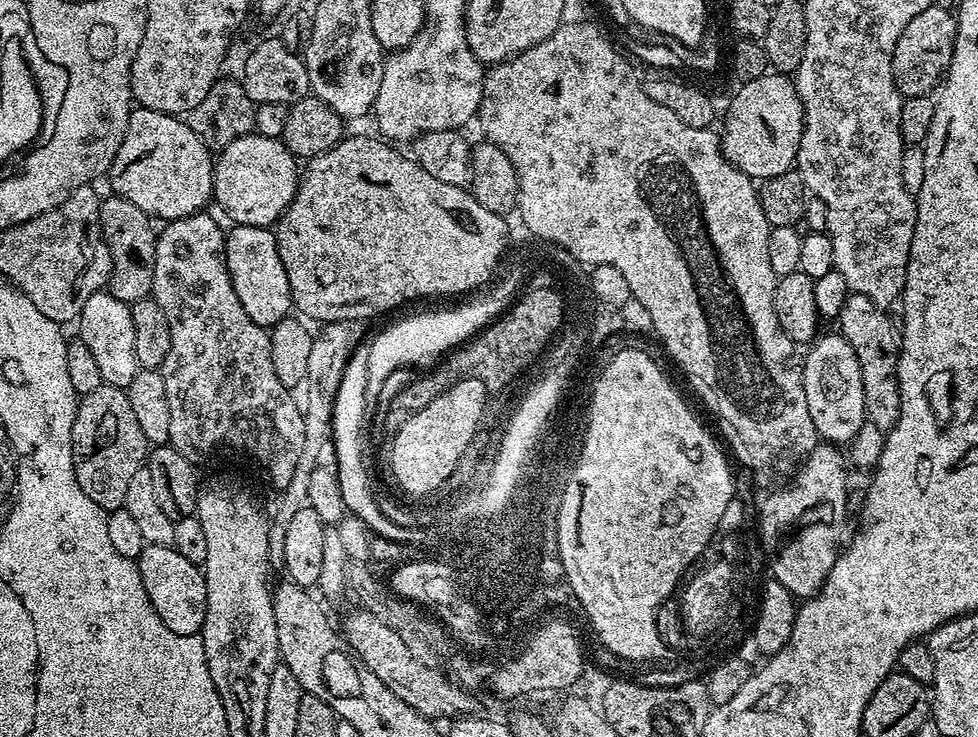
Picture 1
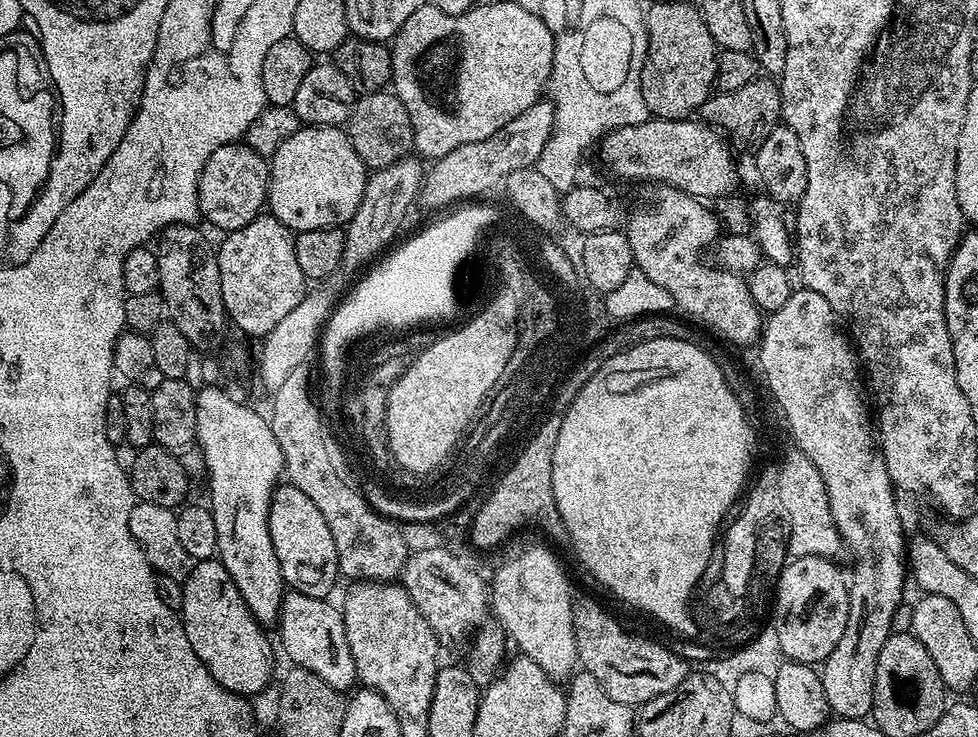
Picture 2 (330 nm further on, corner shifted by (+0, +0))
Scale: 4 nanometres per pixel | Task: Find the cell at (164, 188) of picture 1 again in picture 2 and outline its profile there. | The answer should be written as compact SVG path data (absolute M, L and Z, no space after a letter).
M246 142L218 146L218 150L214 150L214 154L210 154L198 182L201 217L205 221L208 219L214 227L221 228L221 233L227 234L246 226L255 216L261 215L265 211L268 198L269 167L269 161L265 157L259 156Z

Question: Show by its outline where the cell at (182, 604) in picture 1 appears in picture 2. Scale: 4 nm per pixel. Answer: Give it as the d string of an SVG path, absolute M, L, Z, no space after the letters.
M216 558L193 563L192 572L182 585L184 597L178 615L184 622L190 646L194 646L194 654L202 658L206 670L210 670L212 677L226 690L245 698L258 695L272 680L272 644L264 633L267 631L250 614L242 594L238 594L238 586L234 586L234 578L230 578L226 566L222 566Z

